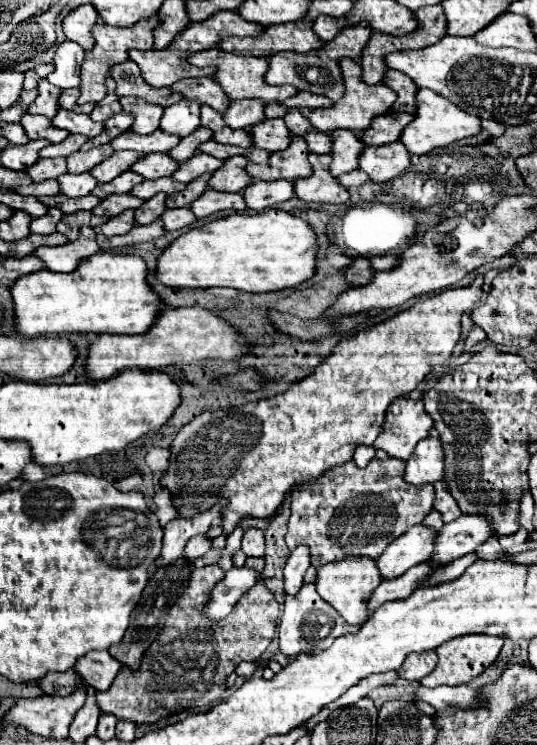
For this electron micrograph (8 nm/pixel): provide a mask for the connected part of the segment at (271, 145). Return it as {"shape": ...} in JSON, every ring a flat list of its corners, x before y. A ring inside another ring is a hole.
{"shape":[[282,119,262,121,260,125,256,125,252,129,252,137,254,137,254,147,266,149,270,153,284,151,292,141,292,133,288,131,288,127]]}

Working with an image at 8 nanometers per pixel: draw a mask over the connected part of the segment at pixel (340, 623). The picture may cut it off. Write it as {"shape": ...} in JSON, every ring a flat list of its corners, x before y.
{"shape":[[314,583,304,585,298,595,294,597,286,597,284,603,284,613,280,619,280,631,278,631,278,651,284,653,286,657,296,657,300,653,314,653,314,651,324,651,326,647,332,645,332,641,340,635,346,633,356,633,358,627,348,625,338,613,336,609,332,609,326,601,320,599]]}

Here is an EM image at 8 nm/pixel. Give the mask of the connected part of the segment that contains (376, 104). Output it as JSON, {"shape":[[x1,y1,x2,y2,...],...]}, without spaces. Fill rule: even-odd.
{"shape":[[340,59,340,67,342,67,344,83,346,83,346,95,338,103,334,103,332,109,314,109,314,111,310,111,308,119,310,119,310,123,318,131,350,129,354,133,362,133,364,129,368,129,368,125,372,125,374,117,388,113,388,109,396,101,396,93,390,87,386,87,384,83,380,83,380,85,366,85,360,79,360,63,354,61,354,59]]}

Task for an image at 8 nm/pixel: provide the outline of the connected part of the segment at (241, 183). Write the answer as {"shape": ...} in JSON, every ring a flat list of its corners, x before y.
{"shape":[[230,157,222,169,212,173,210,187,216,191,242,193,252,183,252,177,248,177,248,173,244,173,246,165,248,165,246,157]]}

